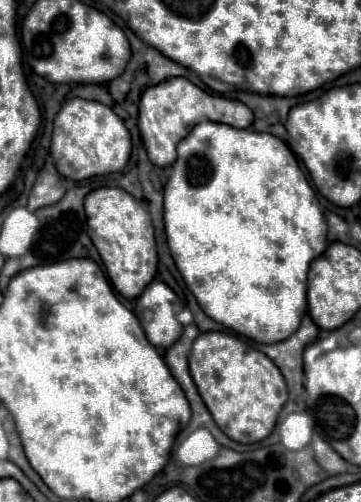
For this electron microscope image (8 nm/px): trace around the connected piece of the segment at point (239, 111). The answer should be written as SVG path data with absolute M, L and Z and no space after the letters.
M168 78L156 86L150 86L144 90L140 98L140 116L138 116L138 128L142 142L146 146L148 158L156 166L170 166L176 160L176 144L190 134L190 128L194 128L202 120L214 120L220 124L230 124L234 128L250 128L254 122L252 110L238 102L228 100L222 96L210 96L196 84L192 84L188 78Z

